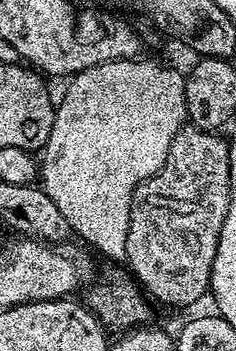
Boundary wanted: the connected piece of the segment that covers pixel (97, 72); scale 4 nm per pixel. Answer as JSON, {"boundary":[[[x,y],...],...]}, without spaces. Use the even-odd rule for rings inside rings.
{"boundary":[[[143,59],[110,60],[104,64],[87,68],[83,72],[76,72],[74,76],[70,77],[68,84],[71,85],[64,90],[63,97],[60,100],[58,97],[57,100],[53,130],[49,134],[46,146],[41,149],[41,180],[43,176],[41,187],[43,192],[49,194],[53,206],[57,206],[57,210],[61,210],[61,218],[65,218],[65,222],[69,222],[72,233],[76,237],[80,236],[85,243],[92,244],[101,255],[108,256],[111,259],[108,261],[111,262],[123,262],[127,259],[125,238],[129,238],[129,214],[131,213],[131,199],[135,193],[135,187],[141,181],[148,180],[153,174],[157,174],[157,170],[161,170],[161,166],[171,149],[173,138],[179,133],[180,128],[184,127],[187,120],[187,99],[185,98],[187,81],[184,73],[182,71],[179,73],[177,69],[170,68],[167,64],[158,64],[155,60]]]}

